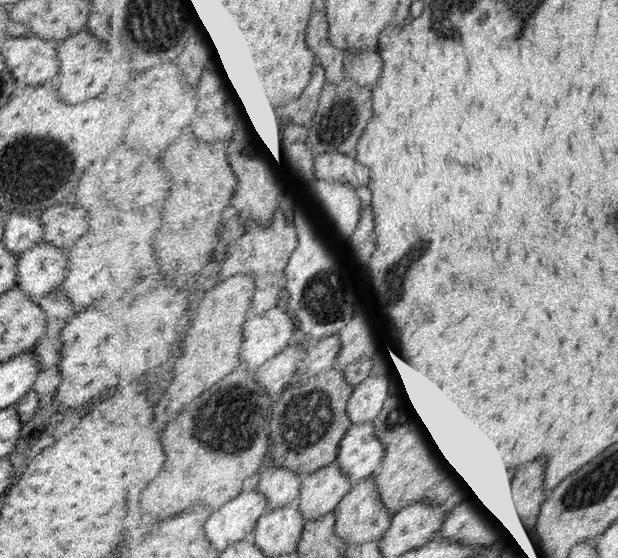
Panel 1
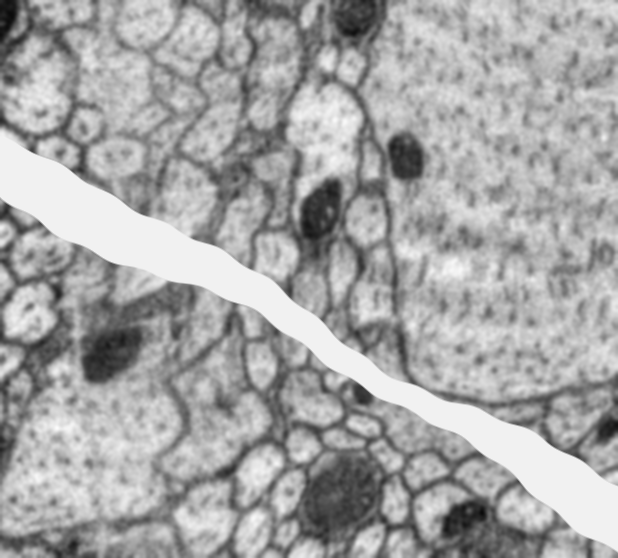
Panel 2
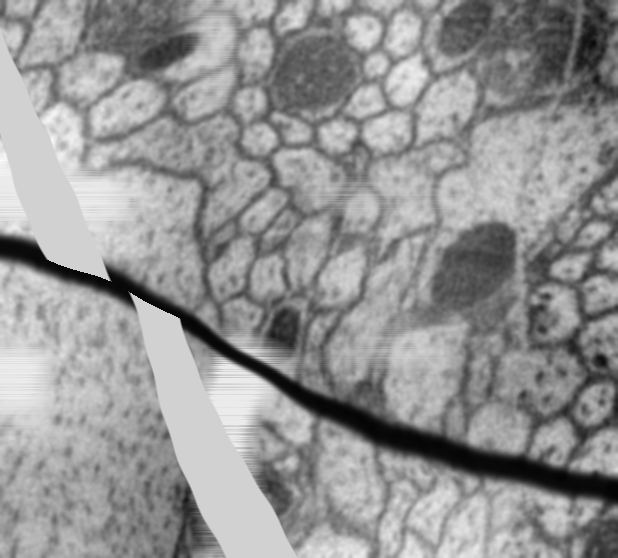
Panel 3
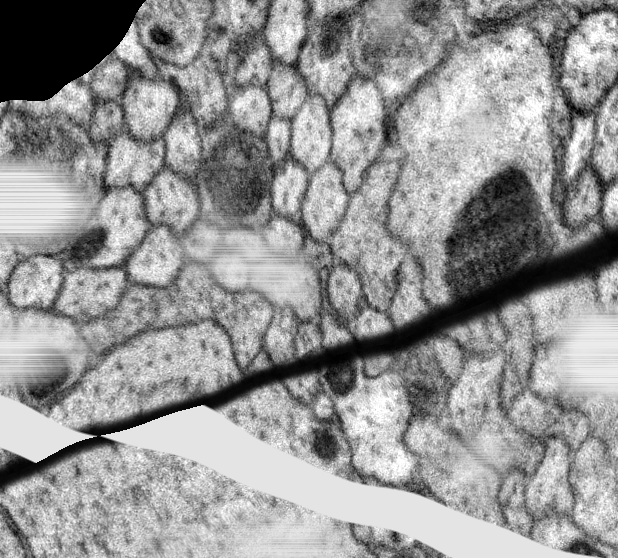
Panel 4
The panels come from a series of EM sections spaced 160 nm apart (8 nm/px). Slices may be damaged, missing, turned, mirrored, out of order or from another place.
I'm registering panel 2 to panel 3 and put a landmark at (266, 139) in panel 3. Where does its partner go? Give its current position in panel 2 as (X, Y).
(373, 421)

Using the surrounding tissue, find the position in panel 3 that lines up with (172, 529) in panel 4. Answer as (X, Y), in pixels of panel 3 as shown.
(66, 353)

